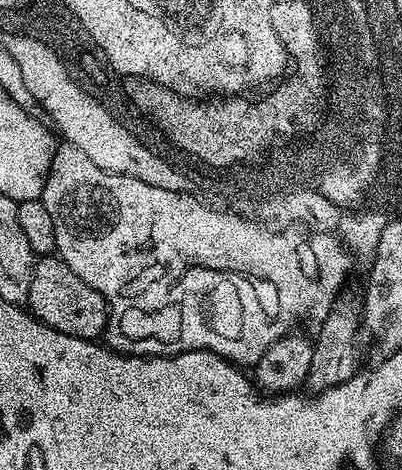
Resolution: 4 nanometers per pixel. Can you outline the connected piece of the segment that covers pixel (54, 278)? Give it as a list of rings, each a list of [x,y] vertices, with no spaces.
[[[56,255],[41,256],[33,265],[27,308],[43,325],[78,339],[96,341],[99,333],[101,336],[108,327],[110,310],[106,299],[94,291],[90,283],[82,283],[82,279],[78,279],[78,275],[74,275],[74,271]]]

